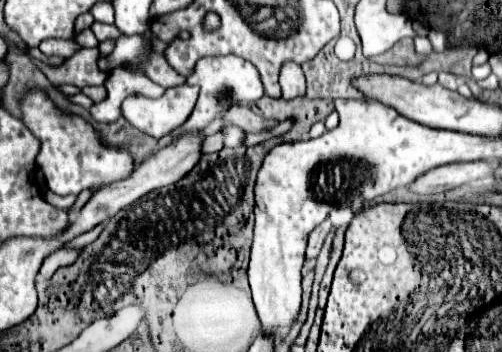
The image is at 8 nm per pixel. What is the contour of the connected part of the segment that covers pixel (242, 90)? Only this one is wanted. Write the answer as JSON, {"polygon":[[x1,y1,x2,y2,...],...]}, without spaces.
{"polygon":[[236,55,204,57,204,59,200,59,196,71,188,77,188,83,200,87,198,103,196,103,192,115,188,117,188,121,186,121,180,129,172,131,170,135,166,135,166,137,162,137,162,139,158,141,154,153,160,151,162,147,170,145,176,137,180,137,180,135,184,135,184,133,190,133,190,131,196,133,196,131,204,129,206,125,210,125,210,123,218,117,218,113,226,111,234,101,238,101,238,103,254,103,254,101,258,101,258,99,264,97,264,87,262,87,262,81,260,81,260,75,258,75,256,67,254,67,252,63,248,63,246,59,236,57]]}

